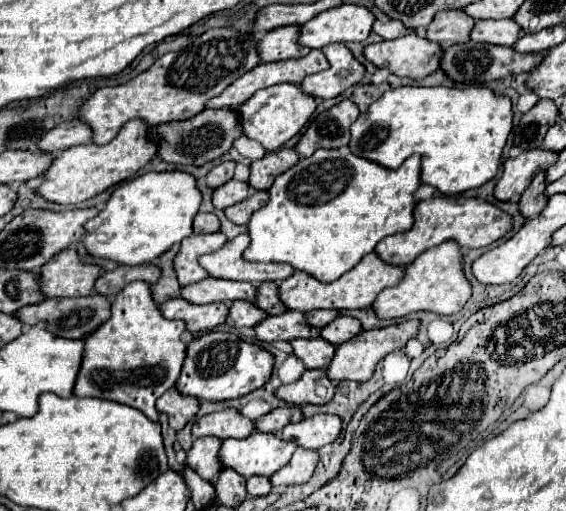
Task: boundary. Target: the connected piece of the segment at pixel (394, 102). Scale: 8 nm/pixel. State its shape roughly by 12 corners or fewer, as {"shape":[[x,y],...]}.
{"shape":[[491,87],[387,91],[351,151],[459,195],[491,181],[513,129]]}

